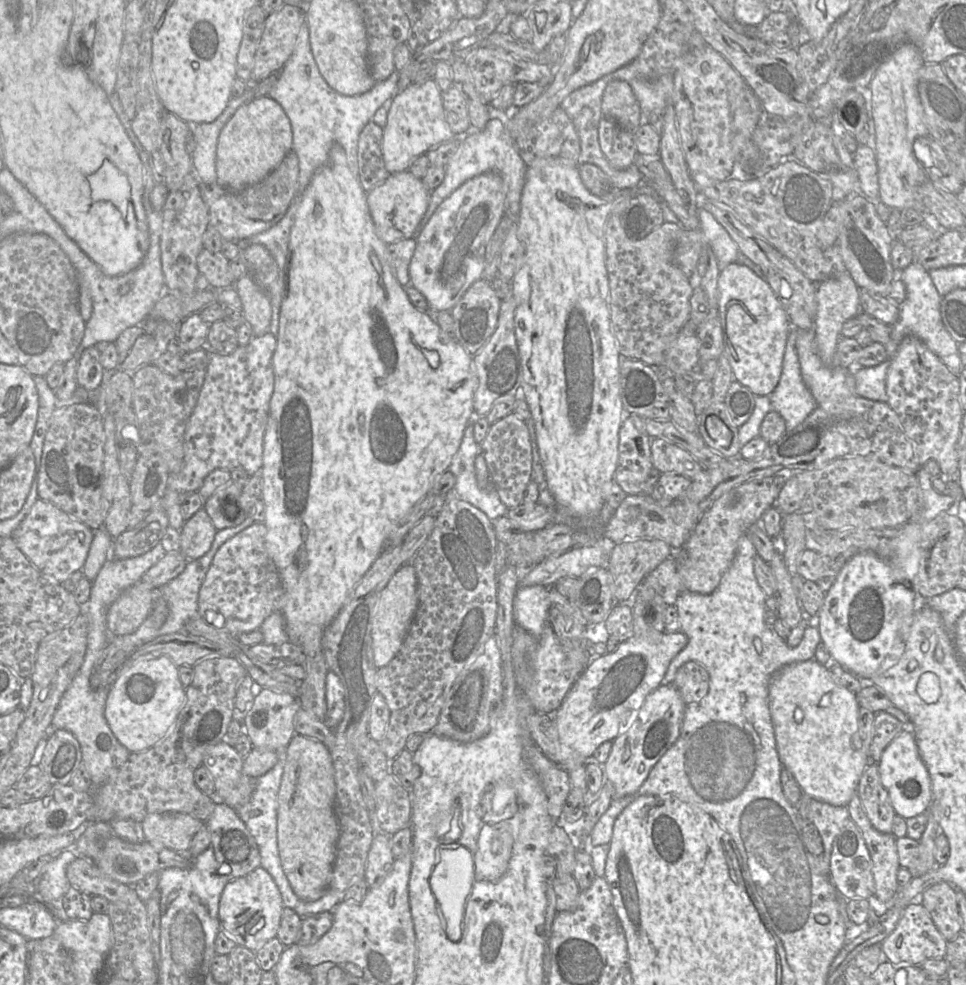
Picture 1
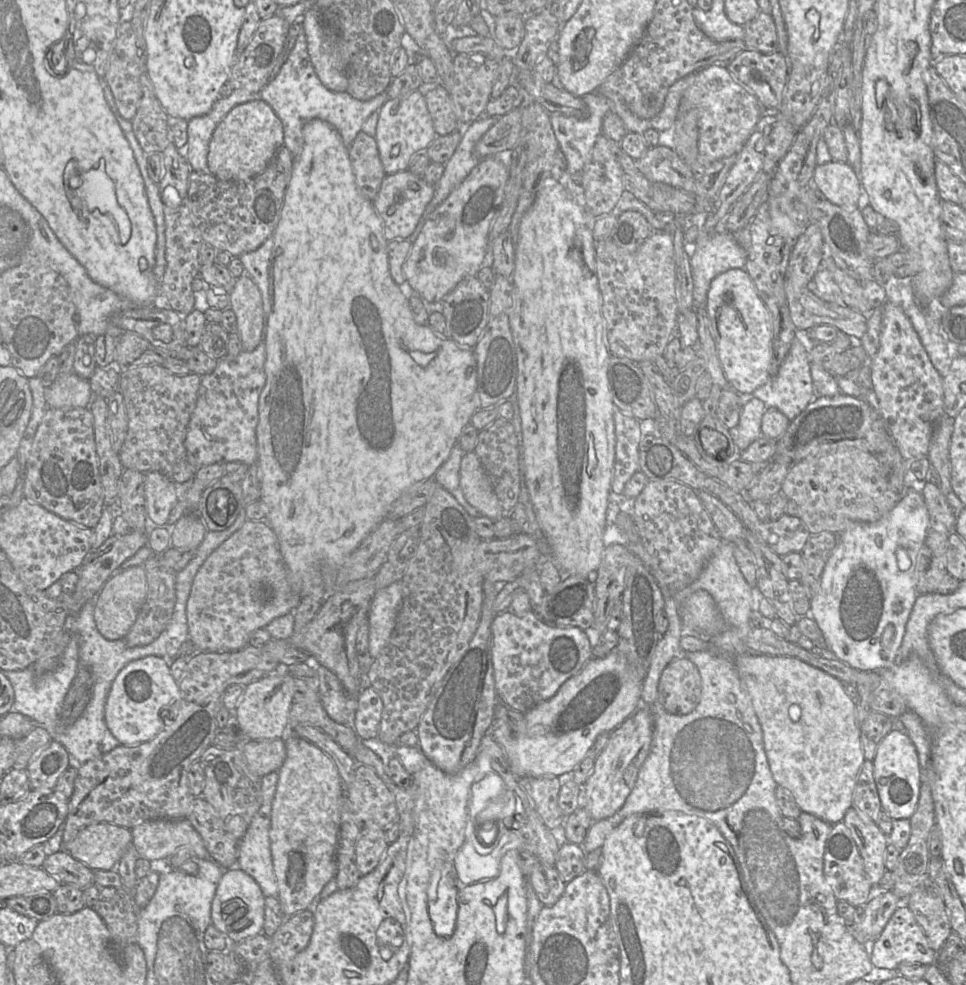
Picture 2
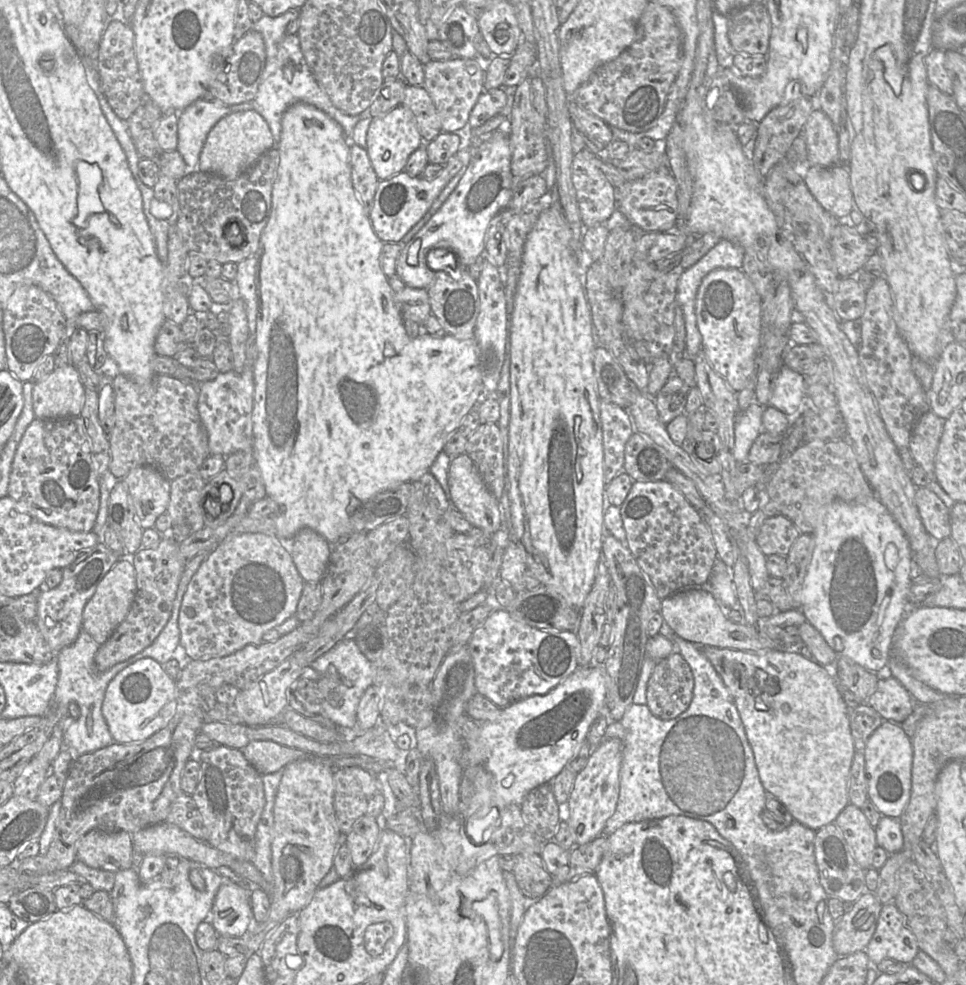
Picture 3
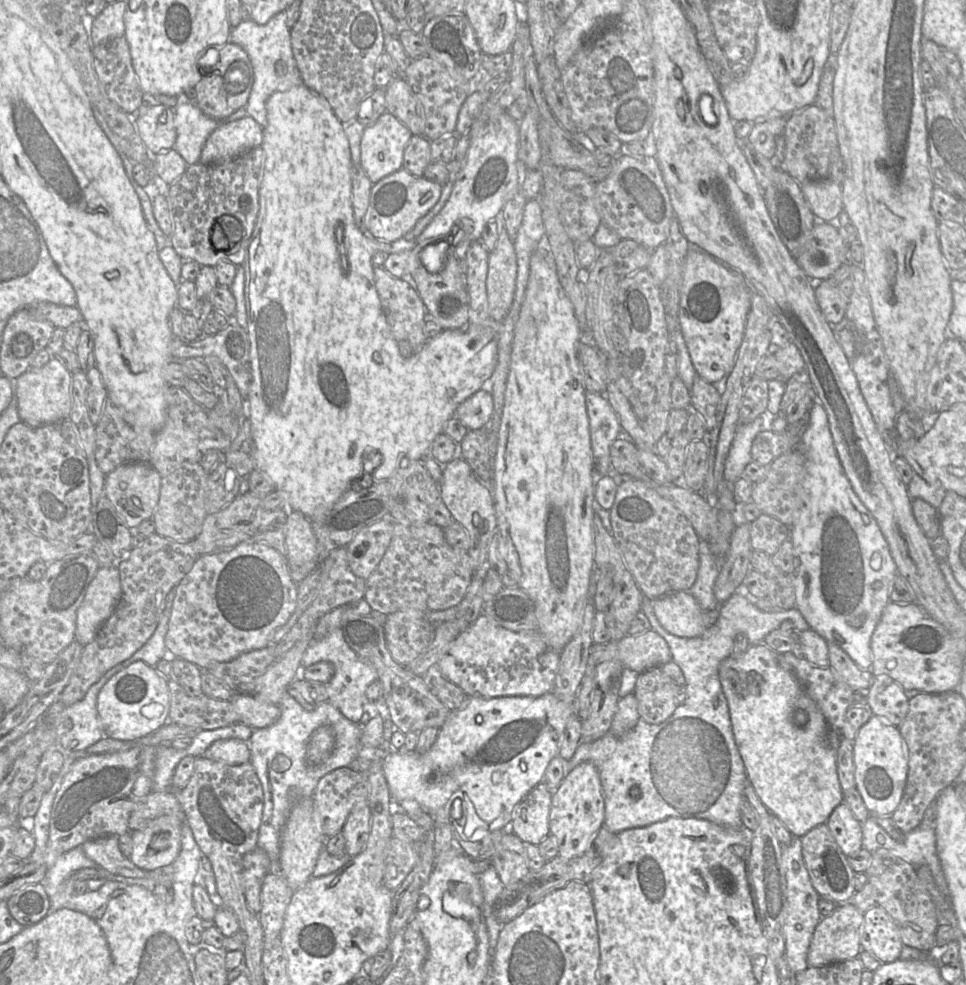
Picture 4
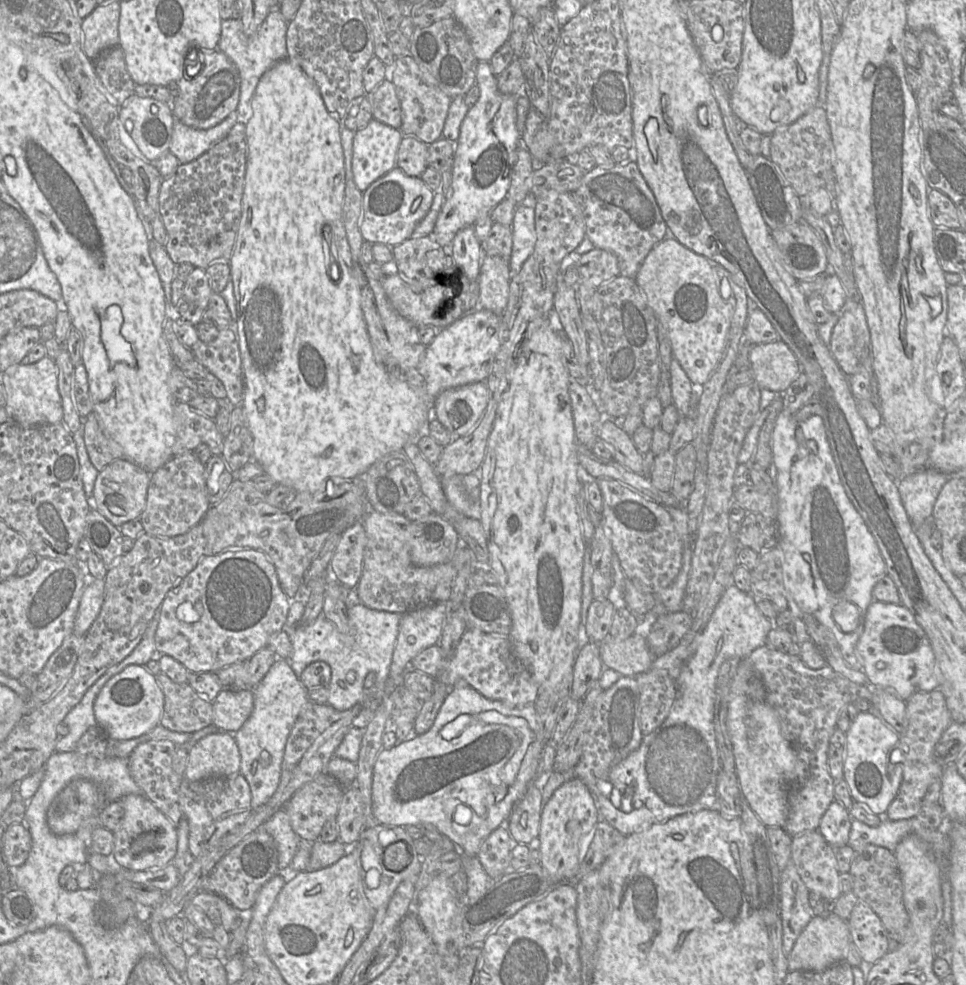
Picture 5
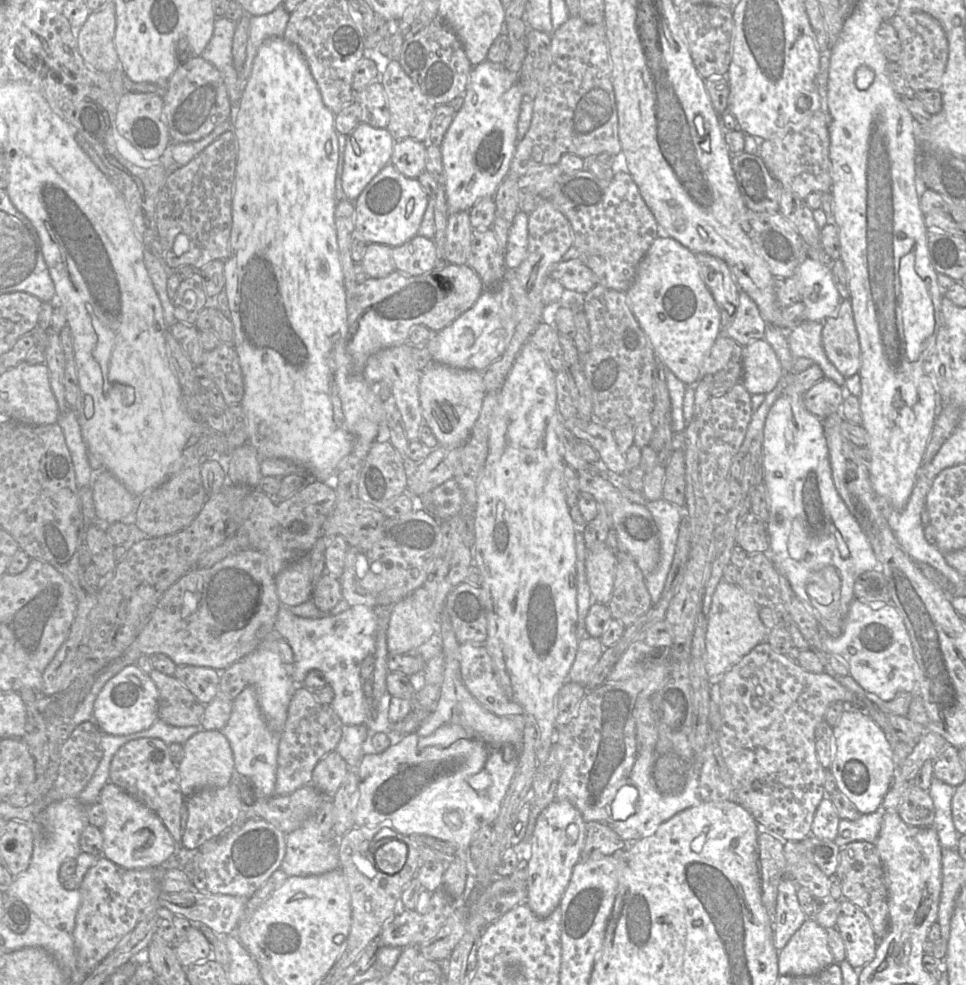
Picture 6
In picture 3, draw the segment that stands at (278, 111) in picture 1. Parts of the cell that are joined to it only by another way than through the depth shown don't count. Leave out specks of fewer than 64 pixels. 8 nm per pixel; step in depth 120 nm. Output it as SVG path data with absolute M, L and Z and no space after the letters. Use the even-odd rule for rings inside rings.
M254 109L233 112L220 119L210 130L197 169L235 179L252 167L263 153L275 147L276 143L267 122Z

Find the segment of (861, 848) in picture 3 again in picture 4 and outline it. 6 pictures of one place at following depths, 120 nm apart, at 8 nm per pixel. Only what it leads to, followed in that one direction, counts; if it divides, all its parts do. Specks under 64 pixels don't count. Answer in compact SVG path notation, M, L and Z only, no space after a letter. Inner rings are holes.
M846 803L839 804L825 824L847 857L862 848L862 824L855 818Z

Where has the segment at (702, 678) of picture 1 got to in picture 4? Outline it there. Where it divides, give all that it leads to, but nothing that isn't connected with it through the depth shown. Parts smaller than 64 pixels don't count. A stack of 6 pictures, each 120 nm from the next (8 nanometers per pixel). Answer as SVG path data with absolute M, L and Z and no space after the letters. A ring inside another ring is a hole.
M672 660L640 673L634 688L640 719L649 724L665 721L683 703L685 693L685 677Z

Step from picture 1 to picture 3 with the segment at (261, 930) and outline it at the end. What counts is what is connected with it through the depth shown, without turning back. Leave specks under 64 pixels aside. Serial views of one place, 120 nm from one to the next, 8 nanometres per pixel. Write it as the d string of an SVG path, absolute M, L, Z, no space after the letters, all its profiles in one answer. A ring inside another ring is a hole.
M224 880L215 896L209 919L218 935L242 937L255 921L250 891L231 880Z

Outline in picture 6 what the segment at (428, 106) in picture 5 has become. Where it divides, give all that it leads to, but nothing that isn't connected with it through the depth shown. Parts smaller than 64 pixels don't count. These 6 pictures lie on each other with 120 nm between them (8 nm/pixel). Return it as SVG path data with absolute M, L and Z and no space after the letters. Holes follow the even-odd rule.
M392 59L388 63L382 74L381 83L387 96L390 112L390 120L386 129L393 139L397 141L403 138L412 138L423 142L429 132L436 105L420 91L396 59Z

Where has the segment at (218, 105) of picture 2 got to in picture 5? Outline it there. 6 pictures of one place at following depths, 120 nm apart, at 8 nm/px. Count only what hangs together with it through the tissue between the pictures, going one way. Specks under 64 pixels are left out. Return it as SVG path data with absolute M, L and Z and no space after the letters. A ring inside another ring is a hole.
M235 110L219 124L209 129L192 128L174 119L169 151L176 156L180 164L189 163L223 139L237 123L237 117Z

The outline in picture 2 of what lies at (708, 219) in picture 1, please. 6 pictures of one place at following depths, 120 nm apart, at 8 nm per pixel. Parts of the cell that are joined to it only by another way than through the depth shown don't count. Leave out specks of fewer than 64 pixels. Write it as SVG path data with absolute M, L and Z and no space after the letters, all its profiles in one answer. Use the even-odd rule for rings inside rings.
M693 216L699 236L689 256L693 279L693 300L697 309L707 302L712 280L730 269L745 269L747 252L737 243L732 233L703 232L703 219Z

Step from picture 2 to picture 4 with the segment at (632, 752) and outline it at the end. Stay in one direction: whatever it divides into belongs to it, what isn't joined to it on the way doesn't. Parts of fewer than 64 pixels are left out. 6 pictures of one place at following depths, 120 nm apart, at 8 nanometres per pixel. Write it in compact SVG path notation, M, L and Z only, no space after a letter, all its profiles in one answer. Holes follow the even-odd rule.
M584 762L575 767L553 790L549 815L550 834L558 841L558 856L566 859L581 856L592 837L603 827L605 799L597 767Z

